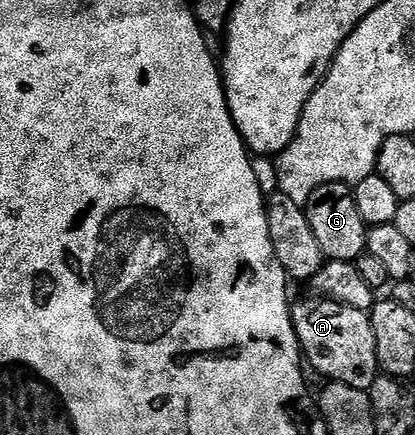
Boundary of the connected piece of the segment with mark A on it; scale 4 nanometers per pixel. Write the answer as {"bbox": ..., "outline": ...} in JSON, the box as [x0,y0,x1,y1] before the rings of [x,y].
{"bbox":[292,298,379,392],"outline":[[[309,298],[292,305],[293,328],[297,331],[297,340],[301,343],[304,359],[321,376],[326,376],[326,381],[351,386],[360,392],[368,392],[379,375],[377,355],[375,354],[375,330],[369,321],[370,313],[355,310],[346,304],[324,298]]]}

